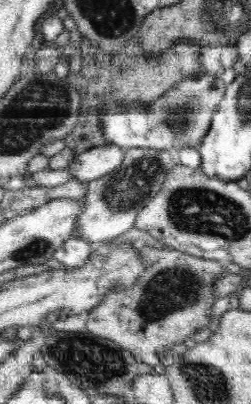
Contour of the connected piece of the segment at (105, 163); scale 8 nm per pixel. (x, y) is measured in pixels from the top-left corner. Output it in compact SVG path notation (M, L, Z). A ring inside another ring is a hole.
M106 144L78 151L69 168L65 170L72 178L88 183L120 168L122 166L121 159L124 158L122 150L121 146Z

